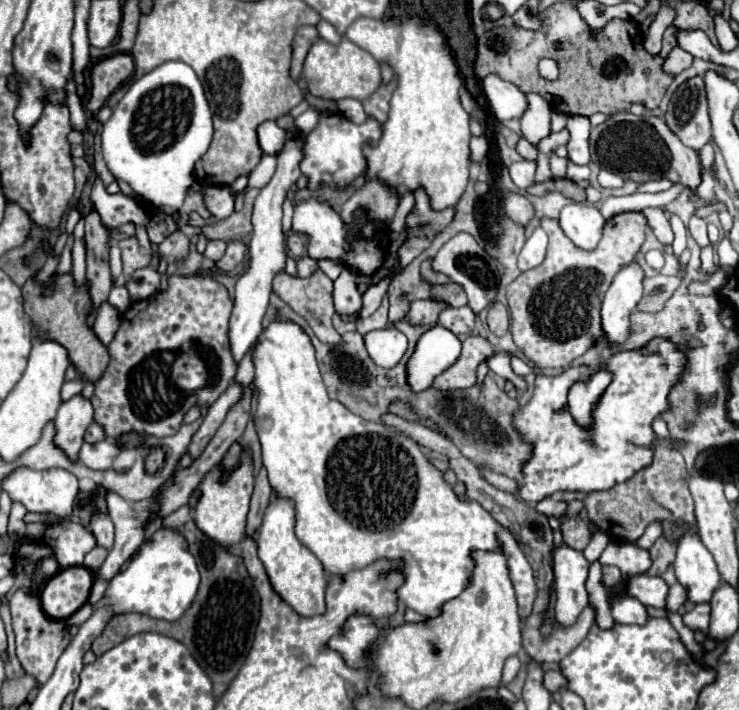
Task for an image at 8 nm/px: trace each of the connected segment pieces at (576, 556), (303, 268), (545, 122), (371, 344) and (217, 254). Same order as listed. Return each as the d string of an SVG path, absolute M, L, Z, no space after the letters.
M560 545L554 551L554 585L556 585L556 623L568 629L576 623L580 613L588 607L588 593L584 581L590 563L580 551Z
M310 257L298 259L298 275L300 275L300 277L310 277L316 269L318 269L318 265L316 265L316 261L312 261Z
M530 97L528 111L520 119L522 135L528 141L538 141L546 137L550 131L550 113L552 113L552 107L544 97Z
M394 327L376 329L376 331L366 333L364 343L366 343L366 351L372 357L372 361L386 369L394 367L408 347L404 333L400 333Z
M208 241L204 257L212 259L212 261L218 261L224 255L224 251L226 251L226 241Z

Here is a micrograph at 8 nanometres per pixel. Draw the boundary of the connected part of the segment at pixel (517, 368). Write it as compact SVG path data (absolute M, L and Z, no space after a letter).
M512 357L512 371L516 373L516 375L522 375L522 377L526 377L526 375L542 375L542 369L538 369L538 367L534 367L534 365L528 365L526 361L522 361L522 359L518 359L518 357Z

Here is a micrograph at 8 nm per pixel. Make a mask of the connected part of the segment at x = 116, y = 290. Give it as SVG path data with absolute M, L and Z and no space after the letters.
M114 285L112 287L112 291L110 291L110 297L108 297L108 303L114 307L114 309L118 309L120 313L124 313L126 309L128 309L128 305L130 305L130 295L128 295L128 291L126 291L126 287L124 285Z

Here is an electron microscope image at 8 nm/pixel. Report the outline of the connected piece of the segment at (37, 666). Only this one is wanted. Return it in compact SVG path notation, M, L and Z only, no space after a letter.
M18 589L10 599L10 611L12 611L12 629L16 635L16 655L20 659L20 665L28 675L32 675L40 685L48 681L48 677L54 673L54 665L68 647L70 631L64 619L50 619L40 603L40 591L32 589Z

